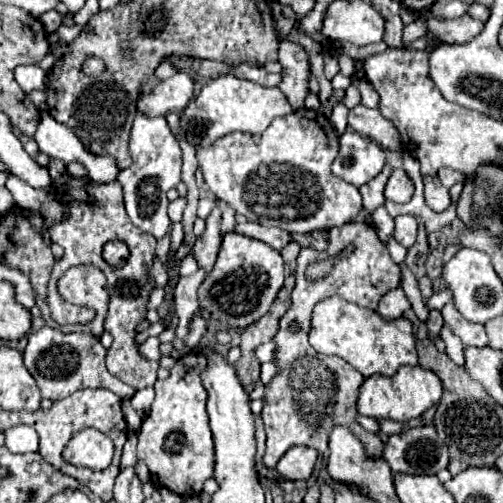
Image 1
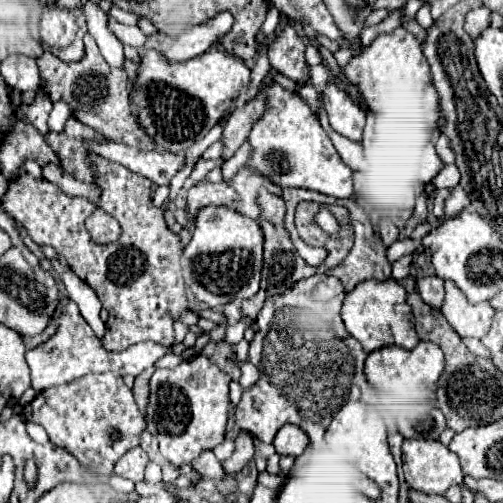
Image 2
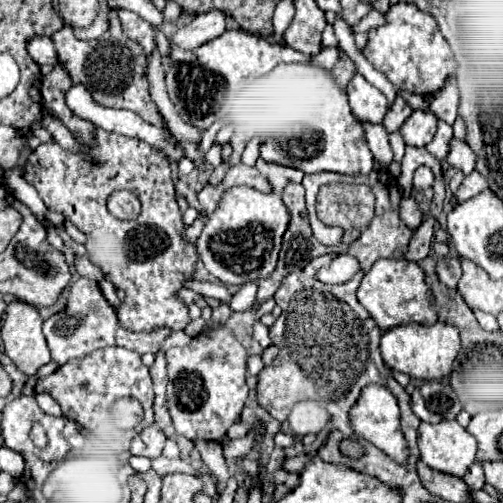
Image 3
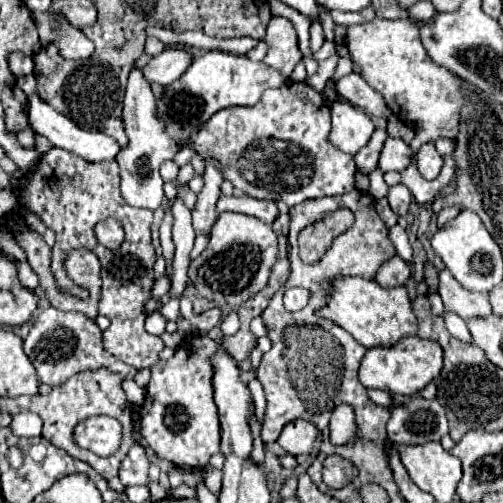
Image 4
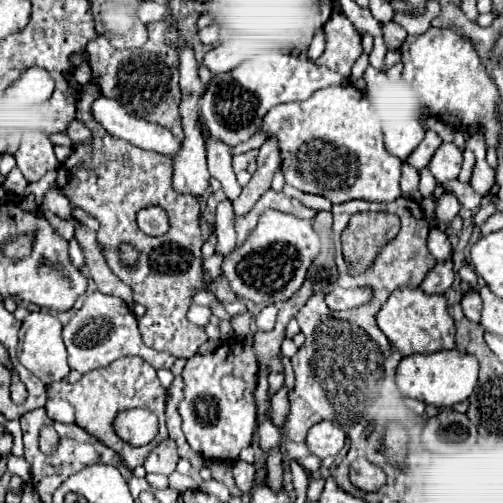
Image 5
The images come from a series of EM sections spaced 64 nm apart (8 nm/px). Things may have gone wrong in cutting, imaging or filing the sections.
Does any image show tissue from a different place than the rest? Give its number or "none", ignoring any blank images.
none

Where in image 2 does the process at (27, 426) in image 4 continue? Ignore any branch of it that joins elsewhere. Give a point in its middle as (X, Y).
(37, 433)

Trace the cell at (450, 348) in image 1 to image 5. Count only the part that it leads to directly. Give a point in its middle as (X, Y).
(502, 348)

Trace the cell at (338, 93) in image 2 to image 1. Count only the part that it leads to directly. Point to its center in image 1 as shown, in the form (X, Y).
(359, 161)

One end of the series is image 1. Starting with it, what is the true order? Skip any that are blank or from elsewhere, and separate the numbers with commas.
1, 4, 5, 3, 2

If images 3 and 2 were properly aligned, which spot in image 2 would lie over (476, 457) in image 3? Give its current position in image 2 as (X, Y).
(460, 477)

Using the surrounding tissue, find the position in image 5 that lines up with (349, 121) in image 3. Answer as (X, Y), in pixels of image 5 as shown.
(380, 147)

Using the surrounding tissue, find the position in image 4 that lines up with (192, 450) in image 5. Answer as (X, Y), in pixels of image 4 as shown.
(162, 457)

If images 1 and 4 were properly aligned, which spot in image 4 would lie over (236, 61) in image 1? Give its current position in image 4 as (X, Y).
(224, 38)

